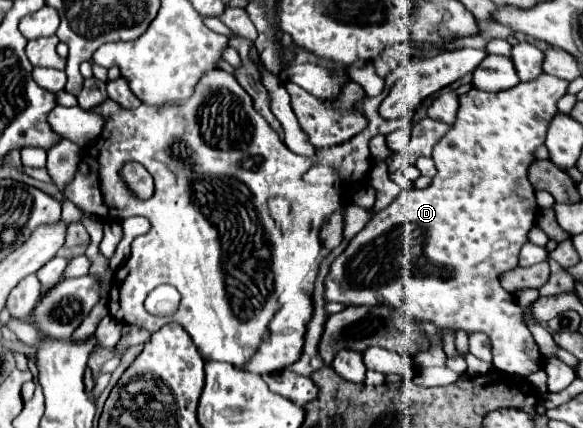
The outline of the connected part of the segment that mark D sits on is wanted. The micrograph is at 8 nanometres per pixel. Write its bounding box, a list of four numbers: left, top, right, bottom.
[325,73,567,377]

